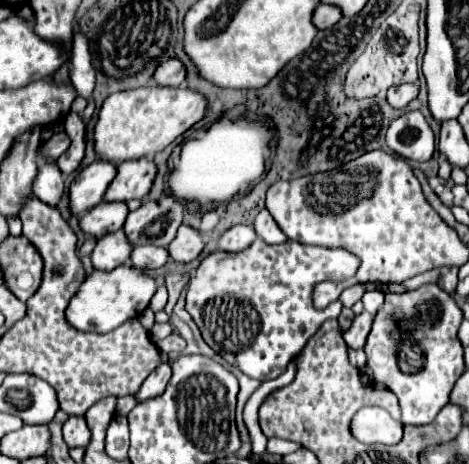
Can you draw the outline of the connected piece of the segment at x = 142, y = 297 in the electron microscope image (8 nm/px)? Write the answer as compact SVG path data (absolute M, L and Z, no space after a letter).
M118 266L112 272L92 272L72 296L66 308L66 322L80 332L110 332L126 320L142 314L148 308L156 286L154 278L132 266Z

